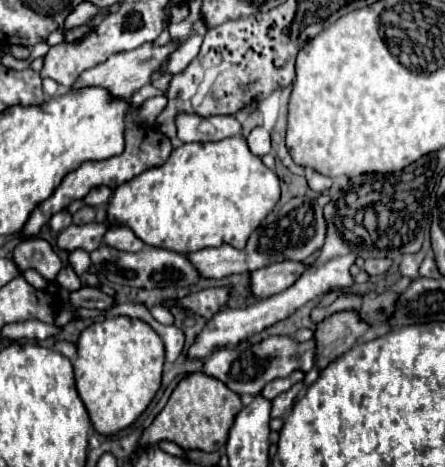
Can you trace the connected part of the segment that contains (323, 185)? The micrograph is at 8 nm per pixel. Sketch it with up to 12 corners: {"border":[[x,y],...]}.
{"border":[[305,170],[309,188],[325,192],[331,188],[331,178],[311,170]]}

